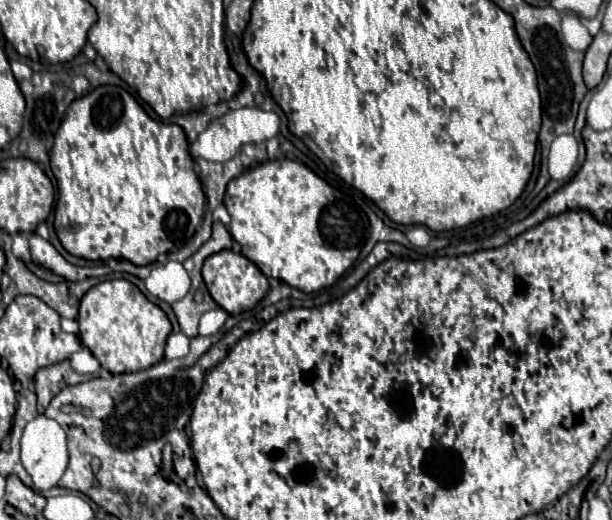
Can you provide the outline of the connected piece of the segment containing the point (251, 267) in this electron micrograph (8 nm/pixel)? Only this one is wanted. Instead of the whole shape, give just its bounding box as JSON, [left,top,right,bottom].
[202,249,270,315]

